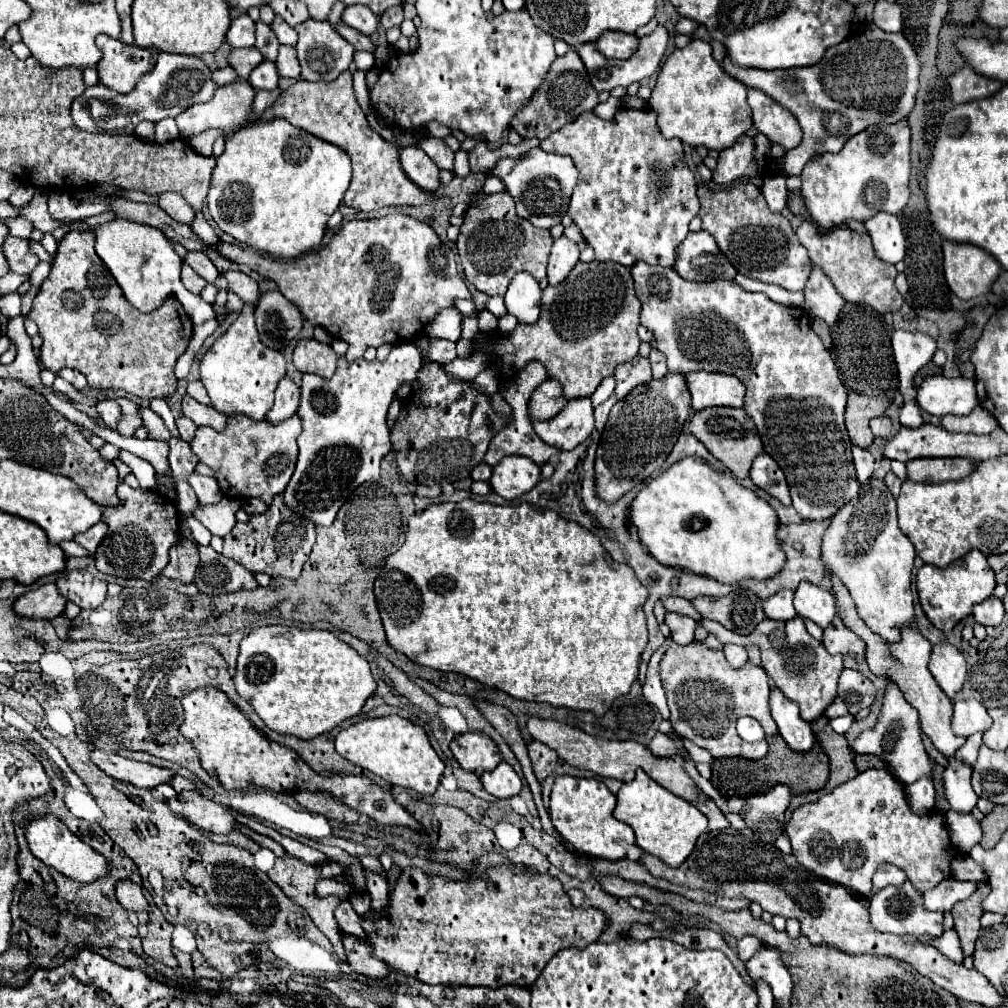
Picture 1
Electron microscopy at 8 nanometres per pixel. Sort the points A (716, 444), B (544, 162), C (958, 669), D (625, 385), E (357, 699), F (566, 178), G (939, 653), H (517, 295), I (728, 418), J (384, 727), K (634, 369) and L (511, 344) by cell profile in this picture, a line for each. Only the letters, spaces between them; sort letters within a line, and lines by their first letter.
A I
B F
C G
D K
E
H
J
L

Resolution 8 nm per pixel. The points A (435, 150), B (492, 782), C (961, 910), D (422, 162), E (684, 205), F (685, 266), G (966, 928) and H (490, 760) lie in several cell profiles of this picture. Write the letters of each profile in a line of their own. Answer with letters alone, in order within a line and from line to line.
A
B
C G
D
E
F
H

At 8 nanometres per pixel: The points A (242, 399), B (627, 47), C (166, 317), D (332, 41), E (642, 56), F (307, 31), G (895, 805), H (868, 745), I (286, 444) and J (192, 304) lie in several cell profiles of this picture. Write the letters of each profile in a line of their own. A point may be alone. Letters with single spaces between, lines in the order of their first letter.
A
B
C
D F
E
G
H
I
J

